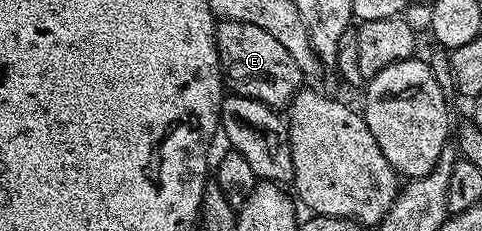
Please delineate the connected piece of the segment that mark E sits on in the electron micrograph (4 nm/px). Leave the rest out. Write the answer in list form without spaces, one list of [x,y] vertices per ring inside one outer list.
[[[217,21],[217,54],[221,60],[223,77],[234,85],[234,90],[248,95],[253,101],[261,101],[281,111],[288,106],[295,94],[303,88],[303,74],[299,63],[287,55],[287,47],[279,39],[267,35],[263,27],[255,27],[242,21]]]

